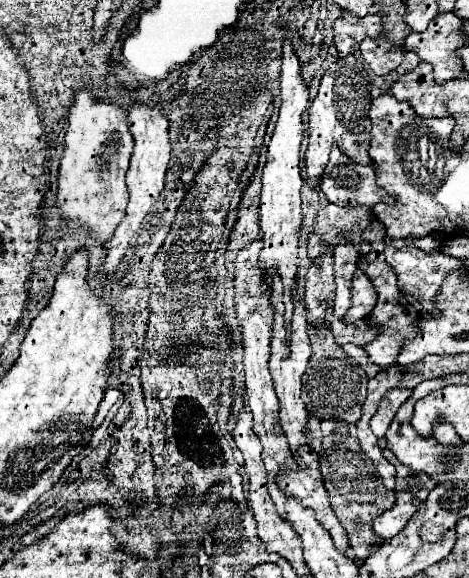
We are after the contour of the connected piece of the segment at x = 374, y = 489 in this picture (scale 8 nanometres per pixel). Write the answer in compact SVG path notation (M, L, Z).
M325 432L323 452L321 452L319 462L321 462L321 474L325 480L325 488L331 496L331 508L349 536L351 552L359 560L365 560L383 544L383 540L373 534L371 520L377 514L391 508L391 504L395 502L395 492L385 488L371 458L367 458L365 452L359 448L355 434L353 436L337 436L337 434Z

